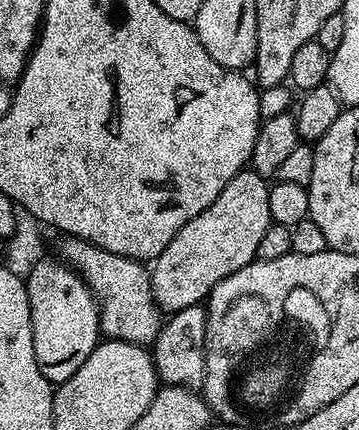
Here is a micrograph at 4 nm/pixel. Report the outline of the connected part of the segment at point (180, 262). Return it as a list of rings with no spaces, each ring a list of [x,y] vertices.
[[[243,170],[220,190],[220,198],[192,222],[188,222],[164,246],[149,269],[151,292],[163,313],[173,314],[193,304],[202,304],[217,284],[236,270],[251,264],[260,250],[260,242],[272,223],[268,214],[267,177],[253,170]]]

